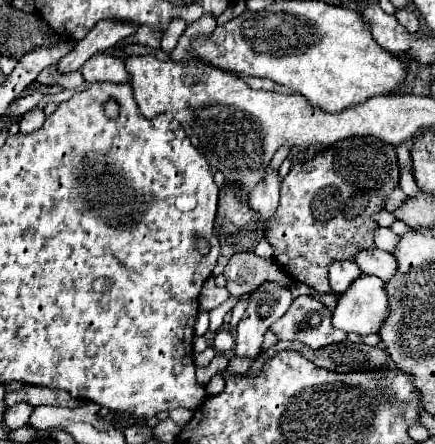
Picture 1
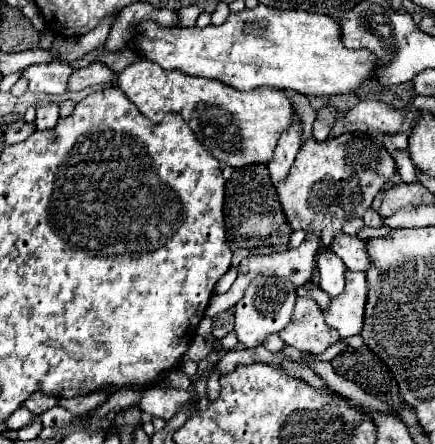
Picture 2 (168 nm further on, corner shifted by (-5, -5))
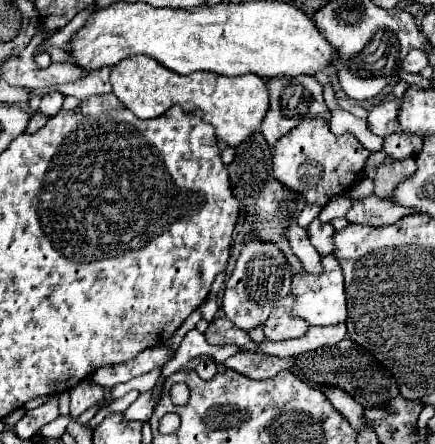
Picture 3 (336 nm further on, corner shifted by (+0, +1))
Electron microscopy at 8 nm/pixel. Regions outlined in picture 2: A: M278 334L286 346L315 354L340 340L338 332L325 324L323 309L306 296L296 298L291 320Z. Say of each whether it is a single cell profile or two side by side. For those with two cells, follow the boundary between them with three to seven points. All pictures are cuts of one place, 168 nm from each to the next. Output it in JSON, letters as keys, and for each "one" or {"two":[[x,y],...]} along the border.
{"A":"one"}

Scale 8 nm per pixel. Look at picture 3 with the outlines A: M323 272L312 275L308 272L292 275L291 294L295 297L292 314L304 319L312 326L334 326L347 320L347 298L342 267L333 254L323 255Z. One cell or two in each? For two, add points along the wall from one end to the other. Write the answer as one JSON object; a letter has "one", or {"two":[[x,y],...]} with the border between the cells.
{"A":"one"}

